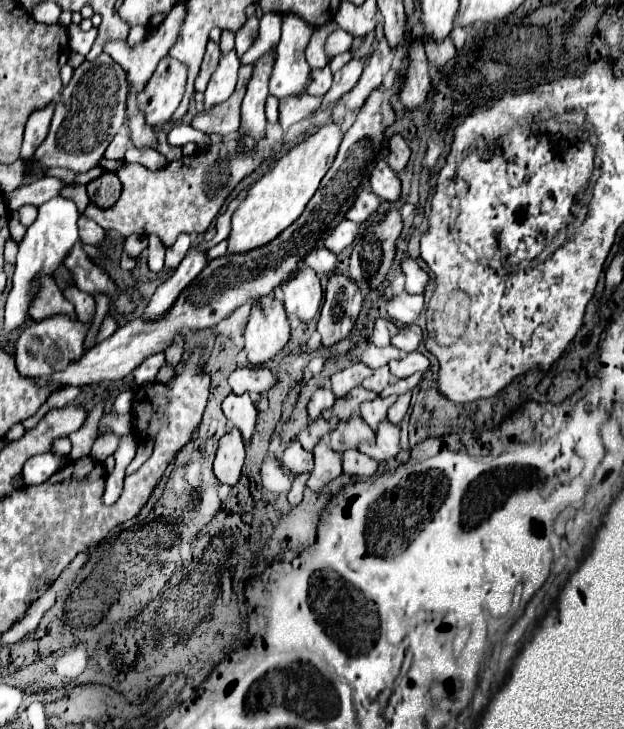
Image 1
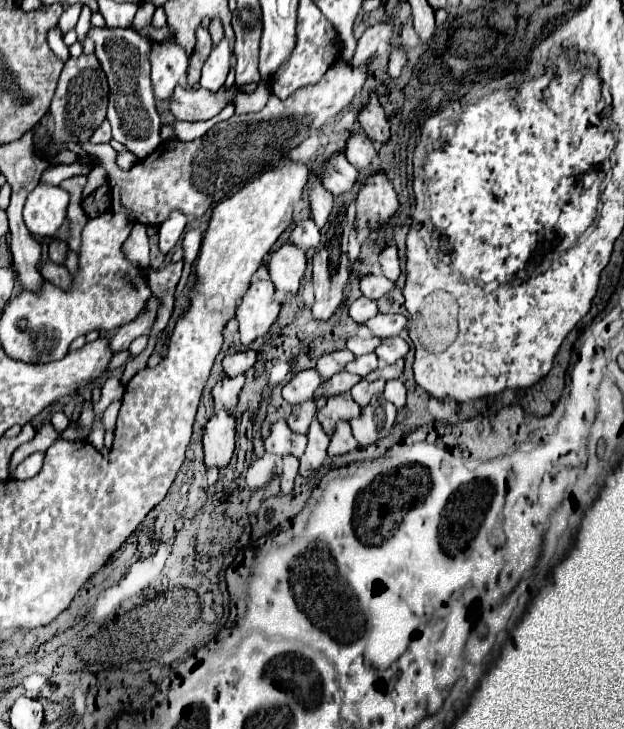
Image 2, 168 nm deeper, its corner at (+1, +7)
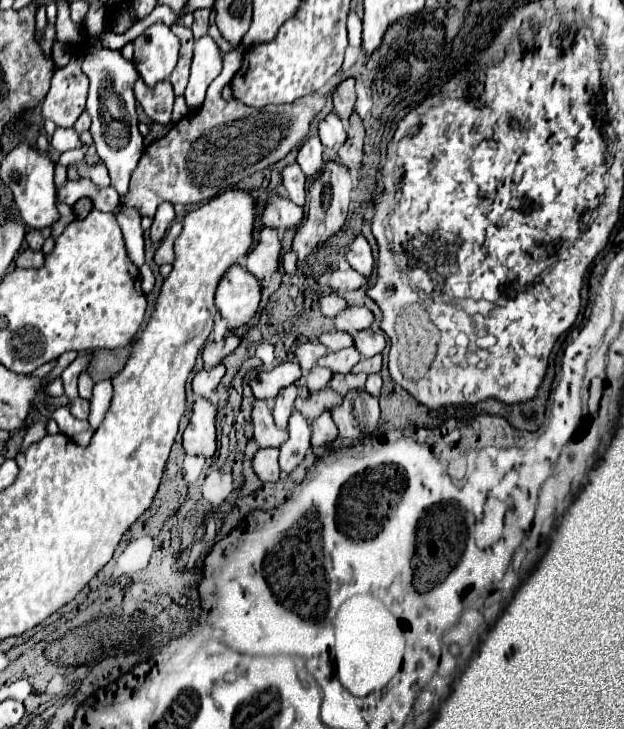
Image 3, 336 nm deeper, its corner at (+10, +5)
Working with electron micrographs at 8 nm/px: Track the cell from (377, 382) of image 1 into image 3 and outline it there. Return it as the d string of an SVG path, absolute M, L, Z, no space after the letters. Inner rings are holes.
M347 347L347 349L341 349L341 351L327 353L325 357L321 357L321 359L317 361L317 365L327 367L327 369L331 369L333 373L349 373L351 367L353 367L359 359L361 359L361 355L357 353L357 349Z

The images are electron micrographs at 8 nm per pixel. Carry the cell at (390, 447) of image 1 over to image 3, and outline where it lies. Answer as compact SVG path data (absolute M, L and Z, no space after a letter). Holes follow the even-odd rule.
M349 391L339 407L331 409L331 417L345 439L363 439L379 419L379 401L365 391Z

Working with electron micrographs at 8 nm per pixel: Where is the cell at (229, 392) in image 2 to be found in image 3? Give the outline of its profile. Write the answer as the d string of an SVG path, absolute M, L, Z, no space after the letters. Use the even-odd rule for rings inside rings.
M221 363L211 369L201 369L199 373L195 373L195 377L191 381L193 393L199 393L201 397L211 397L211 393L215 391L215 387L219 385L223 375L225 375L225 365L221 365Z

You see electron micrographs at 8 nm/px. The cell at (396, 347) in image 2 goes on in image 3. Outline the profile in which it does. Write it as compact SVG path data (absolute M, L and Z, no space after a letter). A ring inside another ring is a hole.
M363 329L359 333L353 335L353 343L357 347L357 351L363 357L373 357L377 353L381 353L385 349L385 337L381 333L373 333L371 329Z

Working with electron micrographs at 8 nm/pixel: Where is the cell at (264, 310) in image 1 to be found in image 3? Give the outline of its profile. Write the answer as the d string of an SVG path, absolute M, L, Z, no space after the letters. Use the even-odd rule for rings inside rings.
M231 265L221 277L215 293L215 305L229 327L245 325L257 311L261 301L259 281L241 265Z

